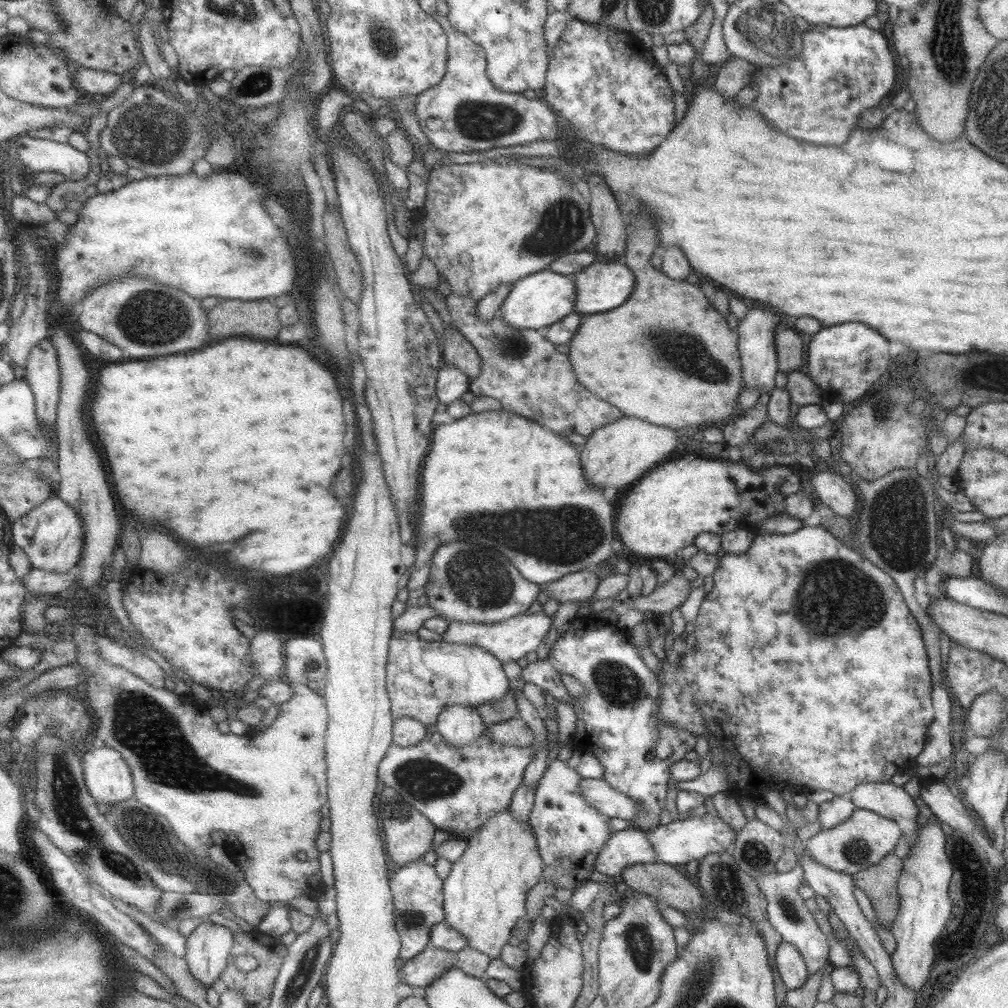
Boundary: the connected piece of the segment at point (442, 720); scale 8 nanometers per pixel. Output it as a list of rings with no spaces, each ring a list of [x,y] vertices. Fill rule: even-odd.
[[[454,704],[438,718],[436,728],[447,743],[463,747],[483,737],[486,724],[477,706]]]

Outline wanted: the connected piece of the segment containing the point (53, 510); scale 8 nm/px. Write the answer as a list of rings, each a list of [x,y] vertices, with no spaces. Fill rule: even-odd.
[[[58,496],[35,507],[13,523],[14,541],[29,555],[34,568],[67,574],[80,562],[84,549],[85,521],[72,506]]]

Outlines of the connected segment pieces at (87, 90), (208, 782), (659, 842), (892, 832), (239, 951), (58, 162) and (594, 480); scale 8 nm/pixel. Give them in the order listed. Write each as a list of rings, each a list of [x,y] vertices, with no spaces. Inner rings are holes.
[[[75,67],[75,77],[85,97],[105,97],[121,86],[121,75],[95,70],[94,68]]]
[[[70,625],[73,630],[74,641],[78,646],[78,664],[86,670],[90,670],[92,675],[88,678],[87,698],[90,703],[91,711],[96,718],[96,726],[92,733],[92,746],[105,746],[115,748],[125,757],[127,764],[130,765],[134,773],[134,783],[136,784],[135,795],[145,806],[159,812],[171,822],[173,828],[177,830],[179,838],[186,847],[189,847],[198,857],[209,856],[209,846],[213,844],[211,841],[211,832],[221,830],[225,834],[224,849],[233,863],[239,867],[245,881],[249,886],[253,887],[255,894],[263,901],[270,904],[285,903],[293,900],[298,896],[306,895],[316,898],[321,894],[325,885],[321,879],[321,864],[319,864],[319,852],[316,842],[321,831],[321,808],[328,804],[328,795],[330,785],[328,784],[328,762],[326,759],[326,741],[329,726],[329,713],[326,698],[320,690],[311,689],[307,686],[307,682],[292,683],[292,697],[284,703],[278,705],[278,712],[275,721],[271,726],[255,736],[243,736],[235,734],[223,734],[219,724],[211,718],[208,707],[199,701],[197,697],[190,695],[174,694],[173,691],[151,686],[143,677],[137,676],[134,672],[110,663],[105,657],[101,656],[96,640],[100,633],[99,628],[90,628],[86,625]]]
[[[707,813],[703,817],[691,815],[684,819],[672,819],[665,825],[656,825],[652,830],[645,831],[657,862],[667,865],[685,864],[690,860],[701,860],[710,852],[728,850],[735,835],[734,830],[731,830],[717,815],[713,817]]]
[[[855,807],[847,820],[829,830],[818,831],[804,844],[810,857],[820,865],[835,872],[852,875],[877,864],[885,855],[893,853],[893,846],[899,838],[901,831],[894,820]]]
[[[254,929],[250,933],[244,932],[243,934],[234,934],[235,947],[233,950],[233,957],[228,965],[227,973],[221,979],[230,990],[240,990],[243,992],[243,997],[247,1003],[254,1005],[263,999],[271,999],[276,987],[277,978],[281,973],[285,958],[287,957],[287,946],[283,946],[280,940],[264,934],[263,931]],[[251,955],[257,962],[258,967],[248,973],[243,972],[237,968],[235,960],[237,958]]]
[[[25,134],[14,138],[14,144],[18,162],[33,173],[55,171],[69,175],[70,180],[83,180],[91,172],[87,153],[69,143]]]
[[[621,416],[615,422],[596,428],[586,436],[583,448],[579,449],[583,479],[593,489],[612,487],[619,492],[633,480],[657,467],[659,462],[663,462],[676,444],[674,429],[655,426],[635,417]]]

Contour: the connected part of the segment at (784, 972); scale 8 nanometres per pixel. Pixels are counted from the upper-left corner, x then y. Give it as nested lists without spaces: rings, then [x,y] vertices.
[[[781,942],[775,952],[775,968],[785,988],[790,991],[805,984],[808,974],[797,948],[789,942]]]

